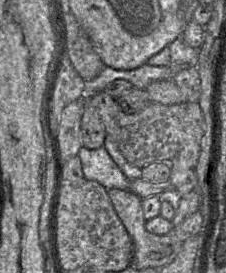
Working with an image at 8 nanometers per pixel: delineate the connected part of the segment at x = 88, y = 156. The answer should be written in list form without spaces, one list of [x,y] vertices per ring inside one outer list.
[[[82,146],[77,156],[81,160],[86,180],[96,181],[107,190],[125,187],[129,187],[130,190],[131,181],[125,177],[104,146],[98,149],[88,149]]]

